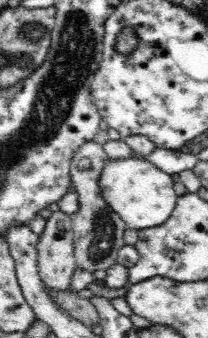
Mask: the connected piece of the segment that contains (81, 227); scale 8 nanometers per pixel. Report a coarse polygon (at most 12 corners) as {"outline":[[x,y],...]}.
{"outline":[[92,140],[74,152],[73,258],[88,273],[118,265],[127,227],[99,197],[107,159]]}

